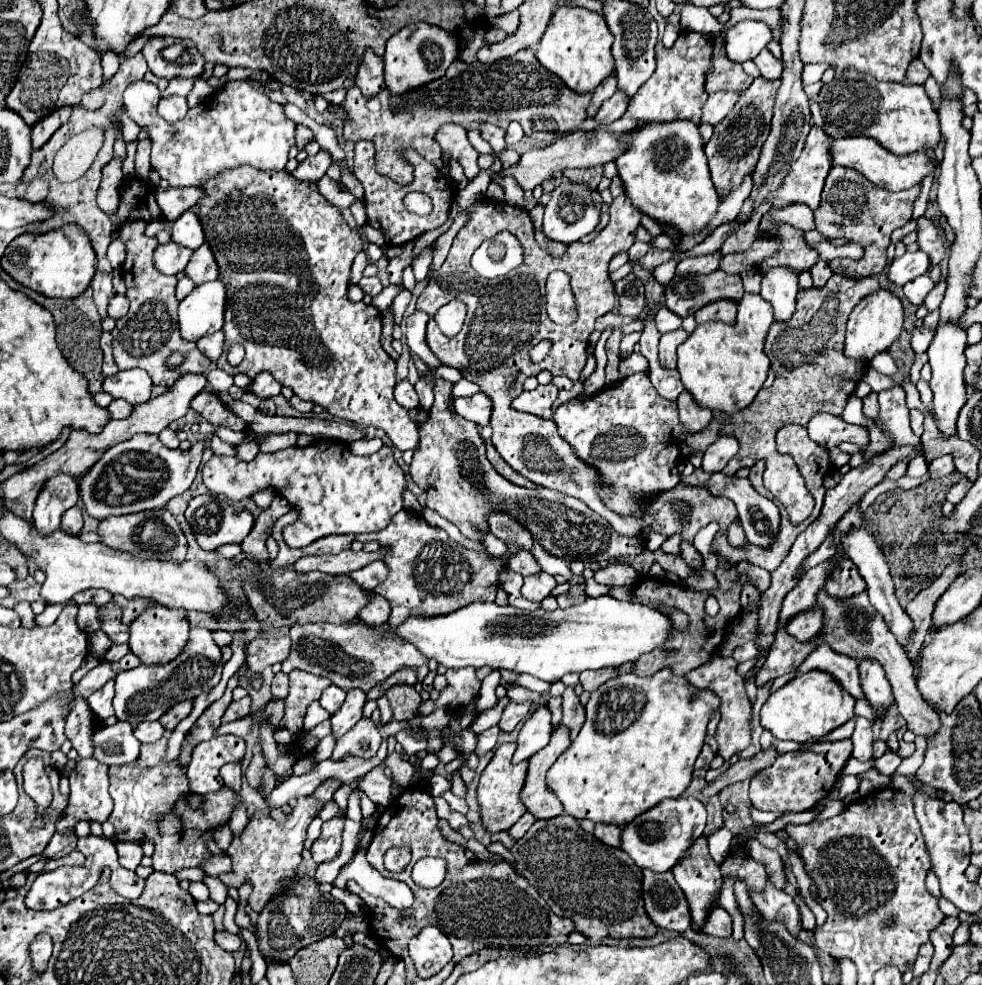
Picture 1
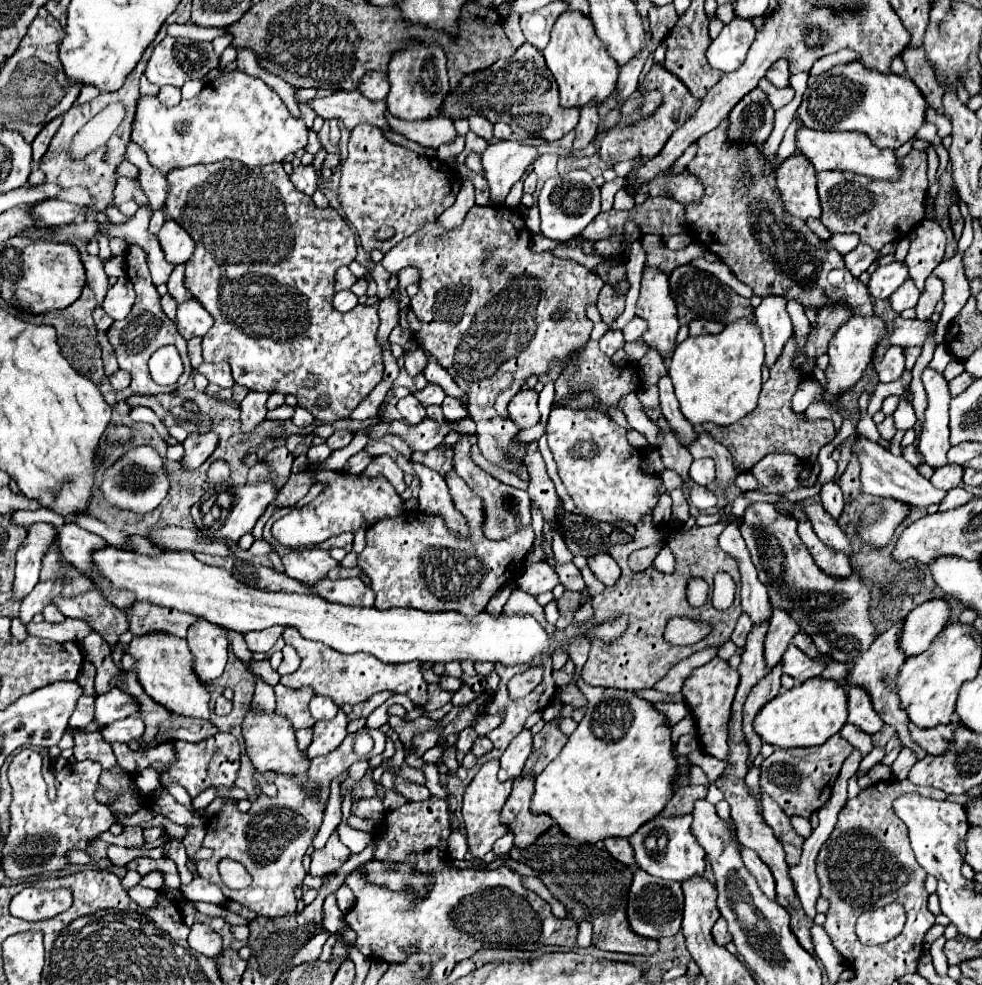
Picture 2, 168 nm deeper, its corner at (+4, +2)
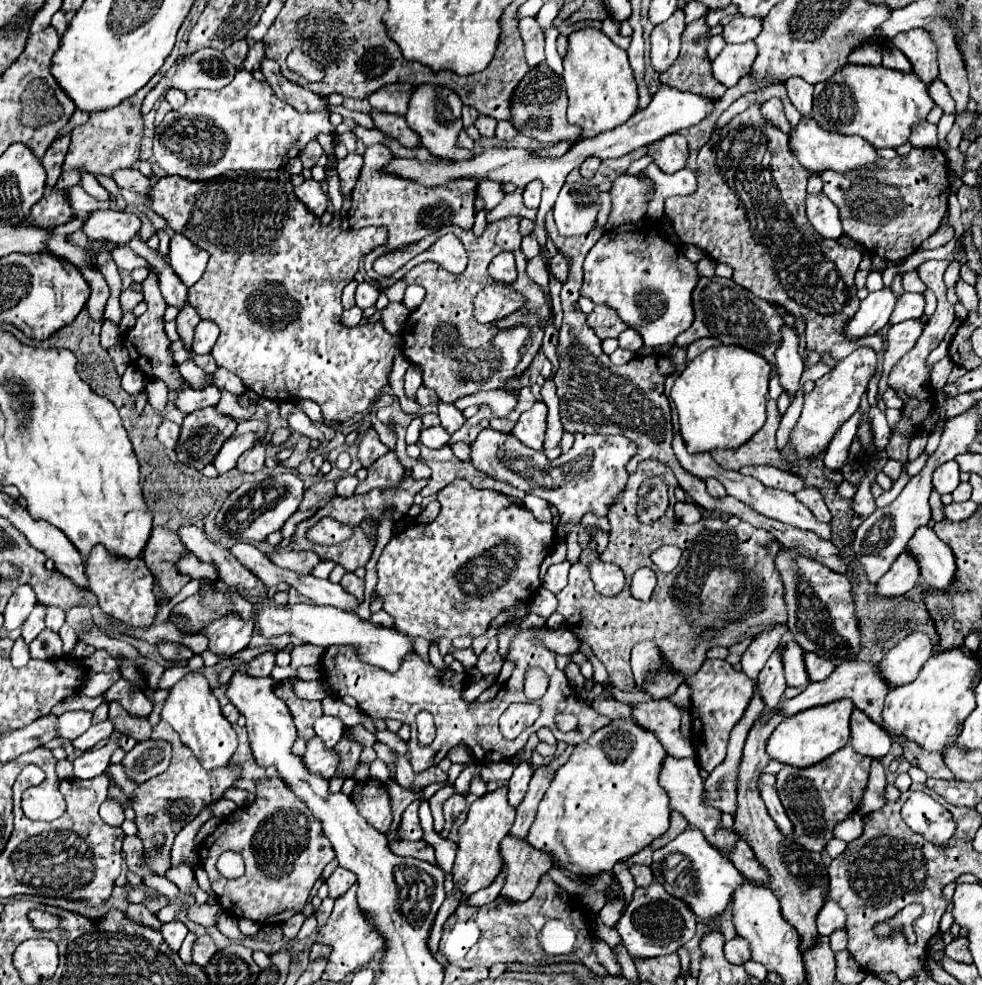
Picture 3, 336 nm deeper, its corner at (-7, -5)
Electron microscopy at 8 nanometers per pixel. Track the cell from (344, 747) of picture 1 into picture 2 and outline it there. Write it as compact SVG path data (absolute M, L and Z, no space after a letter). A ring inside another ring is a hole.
M348 735L342 741L342 745L332 753L310 760L308 775L313 781L320 781L317 798L310 798L306 791L302 791L292 779L288 779L285 775L278 775L274 781L274 785L278 787L278 795L276 797L258 795L252 801L250 811L242 813L238 811L236 803L226 801L220 807L220 811L210 819L210 825L206 823L206 837L202 841L202 847L210 847L214 855L208 861L196 863L198 875L218 885L226 899L232 899L248 907L256 915L264 915L270 919L292 915L296 911L294 889L302 883L306 875L302 859L322 825L324 807L330 793L330 779L338 777L352 763L364 759L354 751L354 739L356 735ZM222 859L240 861L246 867L246 871L252 875L252 883L240 891L230 891L226 888L218 873L218 861Z

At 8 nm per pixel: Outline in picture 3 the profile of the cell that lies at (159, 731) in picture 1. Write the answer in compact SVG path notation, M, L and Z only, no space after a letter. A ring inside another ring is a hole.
M113 732L109 742L105 746L101 746L99 750L91 750L91 752L83 752L81 756L77 756L73 760L73 768L75 768L75 776L77 778L95 778L99 774L103 774L109 766L109 758L111 754L119 748L119 738L123 734L121 732Z

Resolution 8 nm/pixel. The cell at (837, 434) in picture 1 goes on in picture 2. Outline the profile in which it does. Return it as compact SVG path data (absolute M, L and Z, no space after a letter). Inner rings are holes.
M856 437L856 441L852 443L852 449L856 451L860 467L862 467L862 475L860 475L862 493L876 495L876 497L896 497L896 499L906 501L916 507L938 505L946 497L946 493L942 489L936 489L928 479L924 479L916 471L916 467L912 467L904 457L894 457L888 449L880 447L878 443L874 443L866 437Z

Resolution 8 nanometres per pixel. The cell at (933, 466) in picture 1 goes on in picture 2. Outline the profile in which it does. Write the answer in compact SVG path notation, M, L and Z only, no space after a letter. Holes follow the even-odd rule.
M946 465L942 469L936 469L934 475L932 475L932 485L938 487L938 489L954 489L958 485L962 485L962 475L964 475L964 469L960 465Z

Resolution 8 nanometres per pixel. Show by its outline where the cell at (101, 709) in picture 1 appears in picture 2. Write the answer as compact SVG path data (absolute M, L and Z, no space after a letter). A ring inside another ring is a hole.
M80 697L80 701L76 701L76 709L72 713L72 717L68 719L70 727L86 727L94 717L94 697Z

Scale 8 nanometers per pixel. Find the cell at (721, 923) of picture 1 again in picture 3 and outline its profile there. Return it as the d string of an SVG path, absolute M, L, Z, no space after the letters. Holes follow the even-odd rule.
M735 936L731 938L727 944L725 944L725 958L731 962L731 964L743 964L749 960L747 956L749 948L747 948L747 940L743 940L741 936Z

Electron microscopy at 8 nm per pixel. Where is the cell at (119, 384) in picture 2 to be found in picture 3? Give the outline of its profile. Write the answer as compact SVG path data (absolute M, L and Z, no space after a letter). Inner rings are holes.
M129 364L129 368L121 376L123 390L127 394L141 394L145 390L145 384L147 384L147 376L143 376L143 372L139 372L139 368L135 368L135 364Z

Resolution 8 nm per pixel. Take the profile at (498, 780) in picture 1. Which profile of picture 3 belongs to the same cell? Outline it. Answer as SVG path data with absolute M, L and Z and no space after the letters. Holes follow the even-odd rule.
M507 786L487 792L483 798L477 798L469 806L467 820L459 828L459 852L453 864L453 882L463 894L473 894L491 884L491 880L495 880L503 864L499 844L511 830L513 820L515 820L515 808L507 802Z

